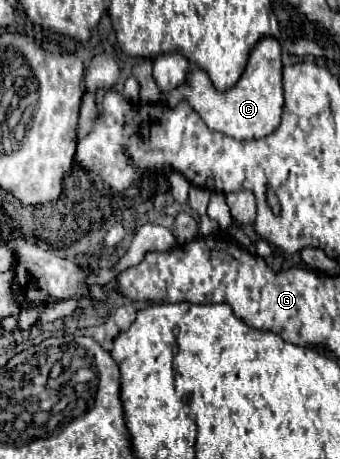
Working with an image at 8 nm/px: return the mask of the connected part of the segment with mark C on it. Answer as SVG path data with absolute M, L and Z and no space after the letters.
M264 36L260 38L248 56L246 70L234 88L220 92L212 86L208 74L202 68L194 68L180 88L162 96L162 100L170 106L180 104L180 100L188 100L190 106L200 114L210 130L224 132L236 140L254 140L272 134L282 116L284 106L284 90L282 90L282 46L276 38Z

